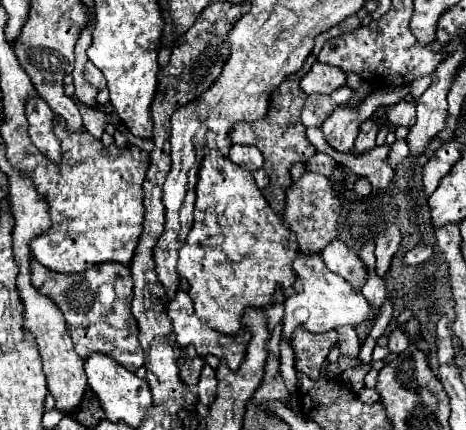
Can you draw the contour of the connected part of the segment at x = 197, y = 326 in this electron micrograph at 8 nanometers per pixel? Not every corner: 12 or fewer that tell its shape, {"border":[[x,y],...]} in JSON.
{"border":[[190,295],[166,303],[178,347],[194,345],[236,371],[248,333],[228,337],[194,315]]}

